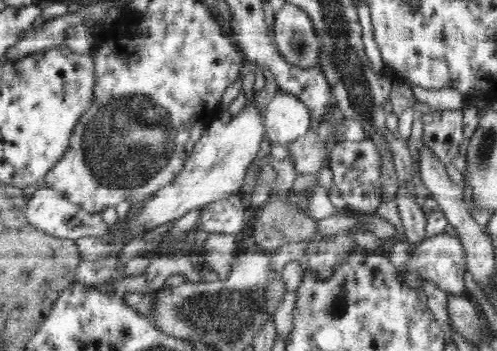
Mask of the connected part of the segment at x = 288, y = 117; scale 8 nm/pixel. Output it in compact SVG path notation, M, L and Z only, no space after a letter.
M279 89L266 108L265 129L270 147L290 145L311 130L310 110L292 94Z

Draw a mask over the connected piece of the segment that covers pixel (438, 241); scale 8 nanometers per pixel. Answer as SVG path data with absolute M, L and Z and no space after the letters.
M440 232L432 238L426 238L410 252L410 255L405 266L397 268L400 279L404 280L403 274L410 273L416 278L436 283L438 287L446 291L446 294L467 296L468 293L464 287L464 272L467 269L467 262L462 241L456 233Z

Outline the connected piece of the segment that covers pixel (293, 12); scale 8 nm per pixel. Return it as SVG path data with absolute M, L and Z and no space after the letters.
M285 3L274 15L272 30L276 50L286 62L302 69L318 67L319 40L307 12Z

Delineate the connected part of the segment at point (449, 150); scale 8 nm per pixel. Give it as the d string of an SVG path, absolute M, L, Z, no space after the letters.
M440 110L422 116L423 142L433 151L440 162L452 164L463 144L463 110Z

